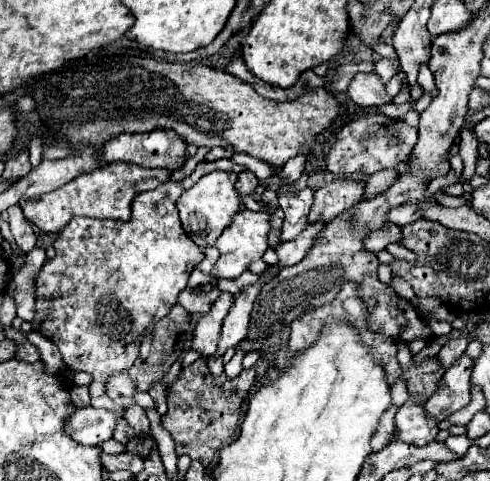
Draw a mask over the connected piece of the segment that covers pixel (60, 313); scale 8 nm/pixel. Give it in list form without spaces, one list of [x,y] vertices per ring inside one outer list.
[[[167,181],[153,191],[135,195],[131,203],[133,213],[127,223],[117,223],[113,219],[73,217],[53,241],[55,257],[41,267],[35,279],[35,319],[39,323],[33,323],[33,331],[51,339],[71,369],[87,371],[93,377],[89,385],[93,407],[123,413],[123,409],[119,409],[105,393],[109,377],[133,365],[139,355],[139,341],[143,339],[143,333],[147,333],[155,321],[169,313],[177,301],[177,295],[185,289],[193,267],[203,259],[203,251],[199,251],[199,247],[183,233],[177,215],[175,201],[183,191],[185,189],[179,181]]]

